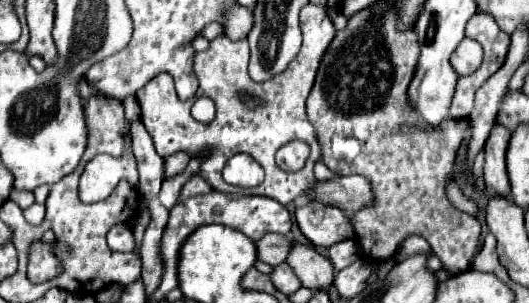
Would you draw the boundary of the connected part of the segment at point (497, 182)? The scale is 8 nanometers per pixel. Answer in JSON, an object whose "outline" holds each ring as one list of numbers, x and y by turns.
{"outline":[[495,122,495,126,491,128,491,136,485,144,485,194,497,194,497,196,509,196,511,186,509,186,509,178,507,178,507,170,505,170,505,150,507,150,507,142,509,142,511,132]]}

